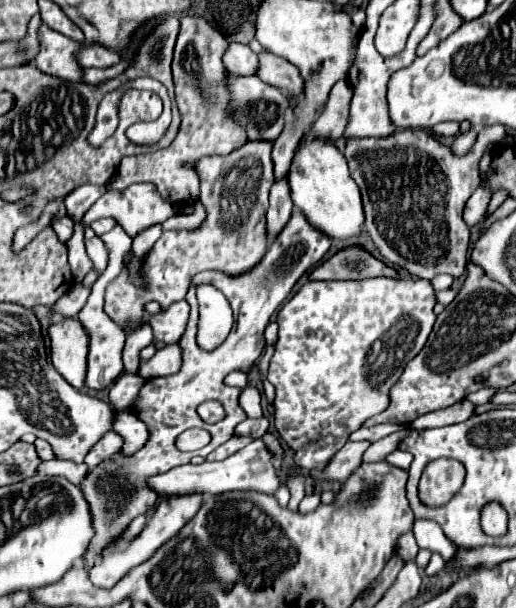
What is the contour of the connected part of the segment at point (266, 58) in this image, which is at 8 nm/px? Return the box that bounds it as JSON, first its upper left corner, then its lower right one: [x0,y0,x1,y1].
[257,51,303,95]

